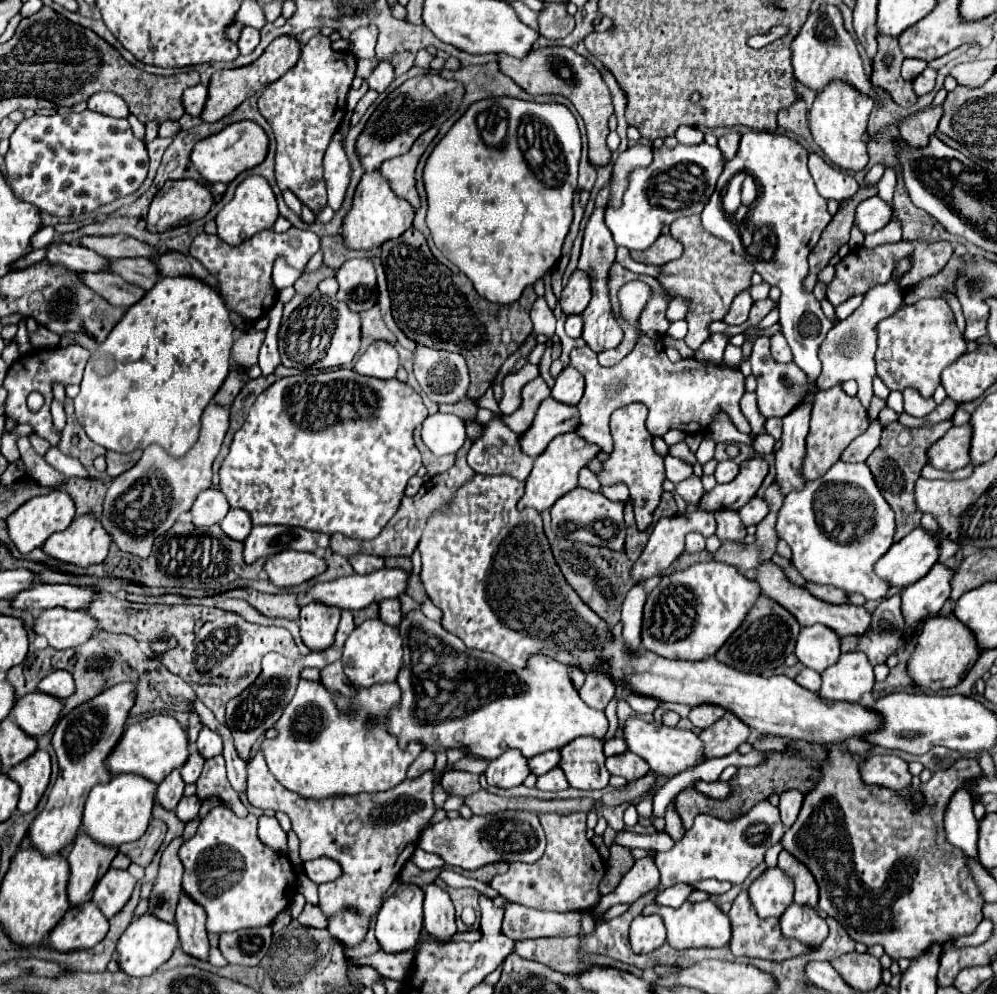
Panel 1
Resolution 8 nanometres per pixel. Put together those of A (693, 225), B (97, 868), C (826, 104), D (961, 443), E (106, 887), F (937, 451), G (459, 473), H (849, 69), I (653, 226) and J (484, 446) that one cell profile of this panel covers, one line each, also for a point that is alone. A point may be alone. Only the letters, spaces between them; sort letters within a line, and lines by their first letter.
A
B
C
D F
E
G
H
I
J

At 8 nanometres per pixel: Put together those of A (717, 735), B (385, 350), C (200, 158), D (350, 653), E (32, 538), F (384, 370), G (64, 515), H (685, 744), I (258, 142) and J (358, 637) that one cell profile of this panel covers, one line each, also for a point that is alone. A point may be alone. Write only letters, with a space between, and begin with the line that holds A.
A
B F
C I
D J
E G
H

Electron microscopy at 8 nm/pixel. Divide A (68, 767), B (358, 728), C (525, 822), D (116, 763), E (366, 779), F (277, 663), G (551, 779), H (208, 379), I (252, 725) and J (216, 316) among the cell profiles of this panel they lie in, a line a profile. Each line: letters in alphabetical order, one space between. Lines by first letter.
A
B E
C
D
F I
G
H J

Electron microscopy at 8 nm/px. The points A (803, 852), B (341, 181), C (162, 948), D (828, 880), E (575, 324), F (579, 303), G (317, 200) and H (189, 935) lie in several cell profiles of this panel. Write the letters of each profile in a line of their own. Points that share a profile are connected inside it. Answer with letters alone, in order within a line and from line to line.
A D
B
C
E
F
G
H

